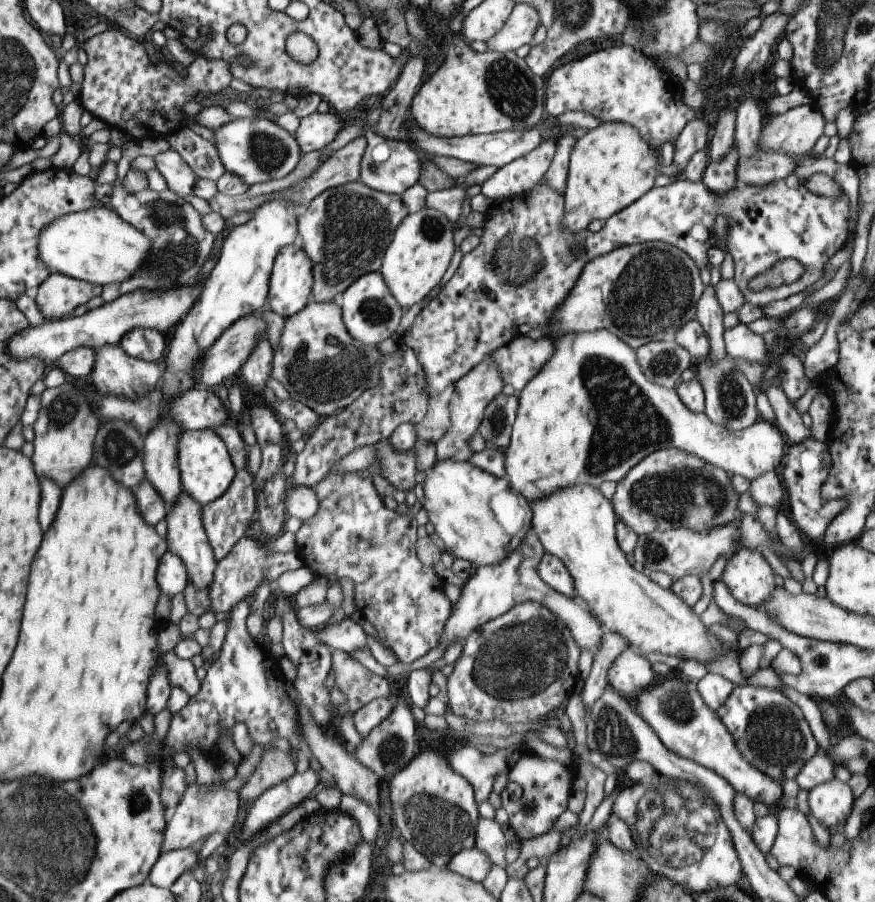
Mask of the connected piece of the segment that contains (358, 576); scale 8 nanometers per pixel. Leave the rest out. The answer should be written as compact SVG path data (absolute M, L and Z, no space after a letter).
M350 472L326 476L314 488L320 508L312 518L302 521L296 532L297 554L304 562L306 571L315 577L346 576L354 582L354 598L357 616L368 620L378 632L379 638L394 651L400 662L412 664L438 646L446 620L452 614L452 602L444 593L445 584L433 567L422 564L417 555L417 522L408 514L388 510L378 494L371 476L367 473Z

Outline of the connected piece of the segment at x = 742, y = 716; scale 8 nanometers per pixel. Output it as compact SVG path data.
M753 685L735 686L728 697L728 700L722 704L722 708L717 710L717 714L722 720L722 724L726 726L728 732L736 742L736 748L740 750L740 754L756 768L760 769L764 774L768 774L770 778L784 783L788 779L794 779L800 770L804 768L804 764L814 758L818 752L819 746L810 730L808 721L804 718L802 710L788 700L780 689L772 689L768 687L760 687Z

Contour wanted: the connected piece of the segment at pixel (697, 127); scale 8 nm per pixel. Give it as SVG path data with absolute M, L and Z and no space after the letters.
M695 118L686 123L682 132L678 134L676 142L674 142L672 164L679 166L683 170L696 152L707 149L708 127L708 122Z

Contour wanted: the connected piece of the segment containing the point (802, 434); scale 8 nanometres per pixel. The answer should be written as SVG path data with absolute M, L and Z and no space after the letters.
M772 384L772 386L766 390L765 394L768 397L770 406L772 406L772 410L774 410L776 414L774 425L778 427L782 433L784 432L786 438L788 438L787 446L800 444L800 442L804 442L806 438L812 437L810 427L804 426L801 415L798 414L794 404L792 404L789 398L784 394L782 386Z

